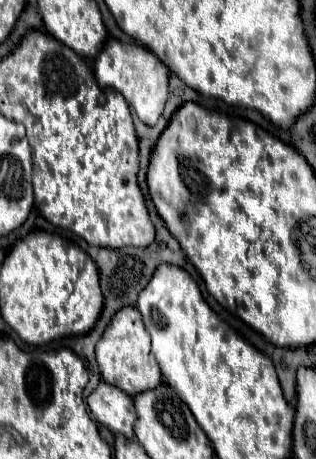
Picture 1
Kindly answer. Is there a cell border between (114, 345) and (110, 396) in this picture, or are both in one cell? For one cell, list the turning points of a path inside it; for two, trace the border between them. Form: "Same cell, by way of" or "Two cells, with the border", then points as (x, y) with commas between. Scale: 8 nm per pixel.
Two cells, with the border (102, 380), (122, 389), (127, 395), (133, 397)

